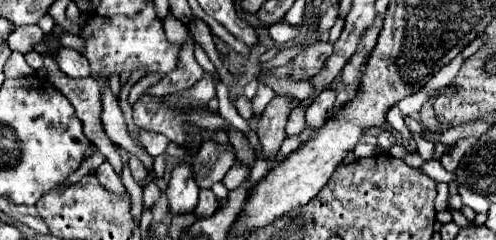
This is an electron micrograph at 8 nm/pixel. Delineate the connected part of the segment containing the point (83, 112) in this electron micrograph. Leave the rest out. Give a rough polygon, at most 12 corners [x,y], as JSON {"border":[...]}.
{"border":[[44,56],[48,80],[72,102],[86,138],[115,172],[120,154],[100,122],[96,80],[68,78]]}

